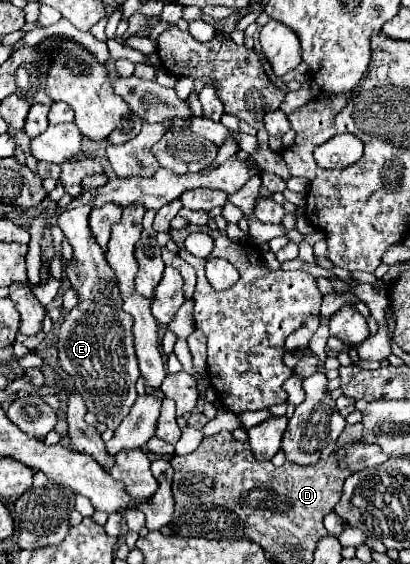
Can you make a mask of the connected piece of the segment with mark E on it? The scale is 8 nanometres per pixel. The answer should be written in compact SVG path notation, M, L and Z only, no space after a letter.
M80 205L60 213L56 219L58 227L64 231L74 249L74 259L66 265L64 273L78 295L78 305L64 315L58 331L56 367L72 379L76 391L84 397L88 411L92 411L98 421L106 423L108 429L116 429L130 413L128 409L138 397L134 385L140 377L140 371L130 331L132 321L130 315L122 309L118 279L114 277L104 251L90 233L90 211L92 205Z

